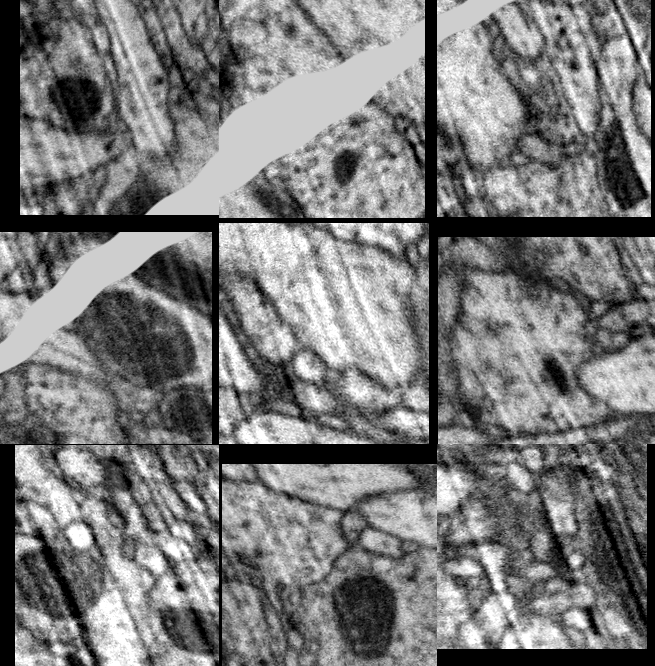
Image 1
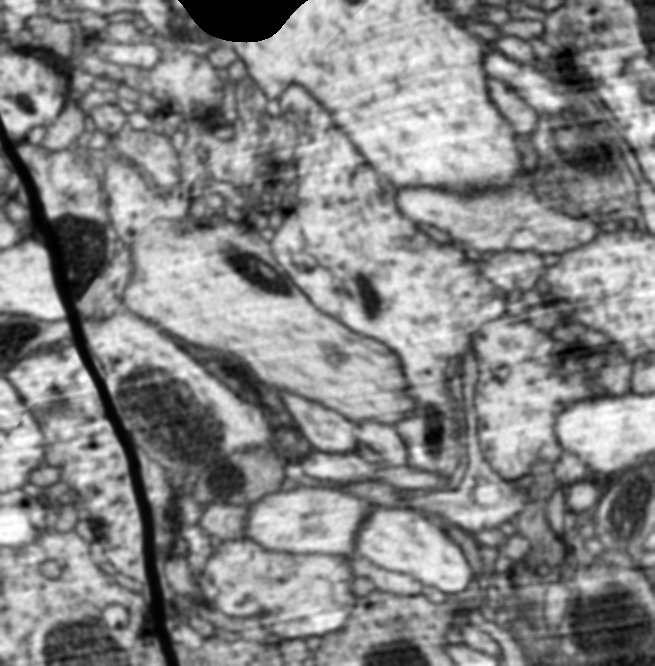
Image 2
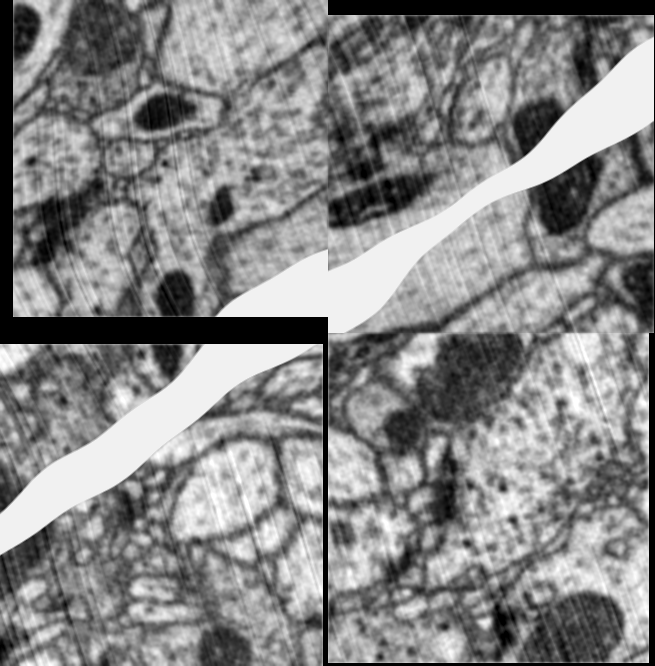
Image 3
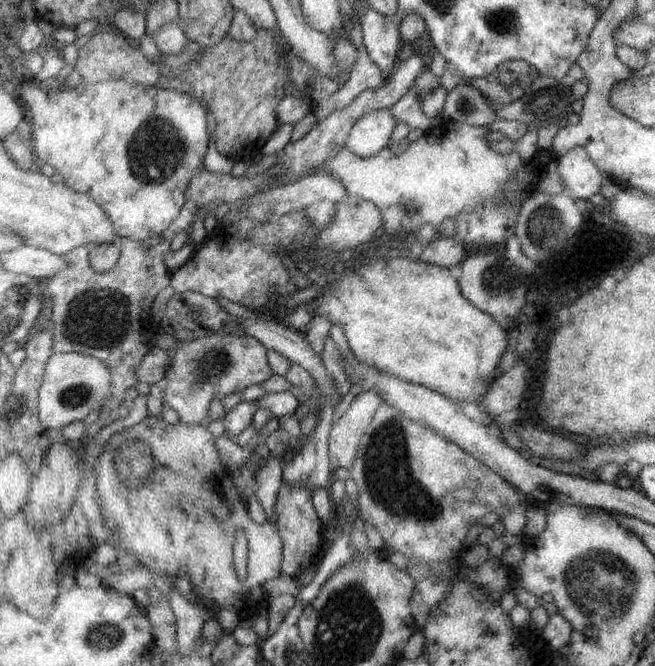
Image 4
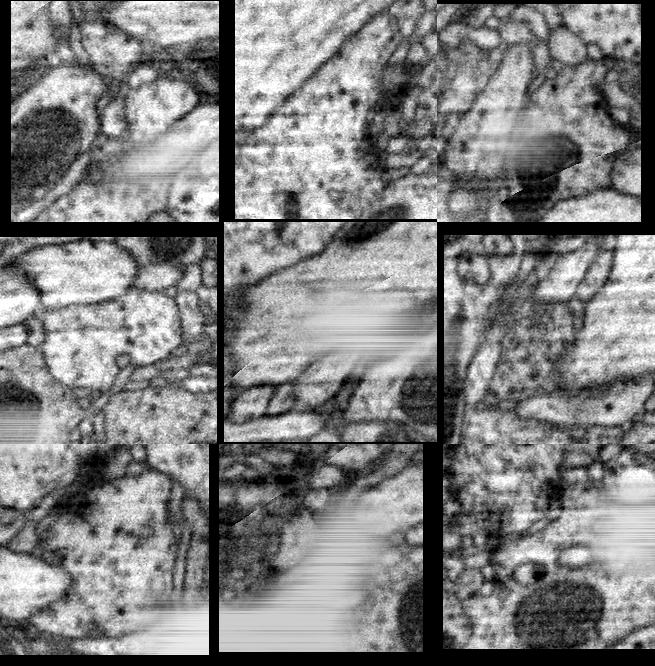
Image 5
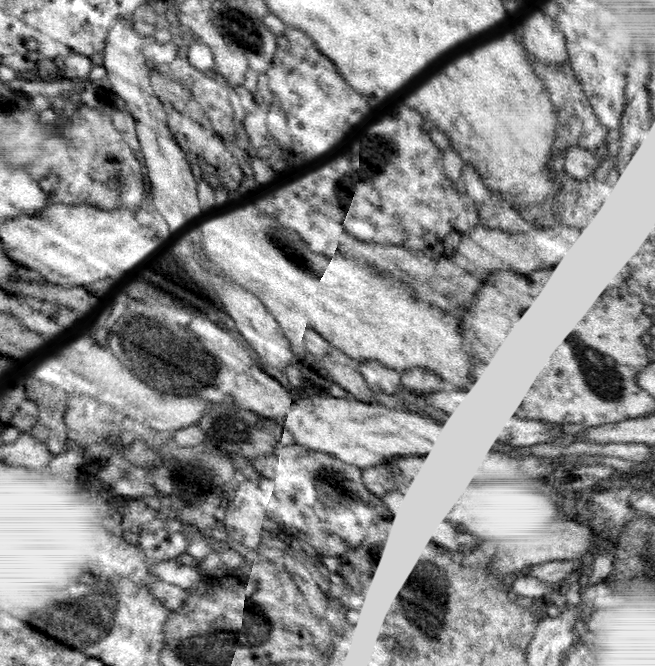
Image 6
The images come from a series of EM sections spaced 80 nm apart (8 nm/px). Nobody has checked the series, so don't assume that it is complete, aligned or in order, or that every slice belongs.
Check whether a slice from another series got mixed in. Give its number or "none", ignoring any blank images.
4

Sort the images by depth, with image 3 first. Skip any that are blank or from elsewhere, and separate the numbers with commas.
3, 2, 5, 1, 6

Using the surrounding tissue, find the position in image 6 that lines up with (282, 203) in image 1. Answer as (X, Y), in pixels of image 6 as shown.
(278, 232)

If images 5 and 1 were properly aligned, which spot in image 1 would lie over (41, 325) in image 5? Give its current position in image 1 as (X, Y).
(337, 526)

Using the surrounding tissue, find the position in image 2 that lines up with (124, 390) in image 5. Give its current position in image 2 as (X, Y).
(261, 642)

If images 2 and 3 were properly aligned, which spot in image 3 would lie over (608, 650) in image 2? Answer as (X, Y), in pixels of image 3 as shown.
(0, 563)

